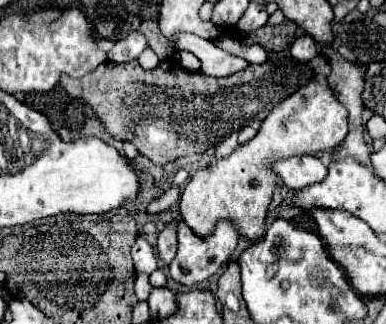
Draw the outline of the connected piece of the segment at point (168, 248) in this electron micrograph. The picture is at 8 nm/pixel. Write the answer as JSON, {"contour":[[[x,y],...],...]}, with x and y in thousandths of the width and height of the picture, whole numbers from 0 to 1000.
{"contour":[[[438,691],[422,704],[407,741],[407,778],[427,815],[438,815],[453,796],[453,765],[459,765],[459,728],[453,728],[453,698]]]}

